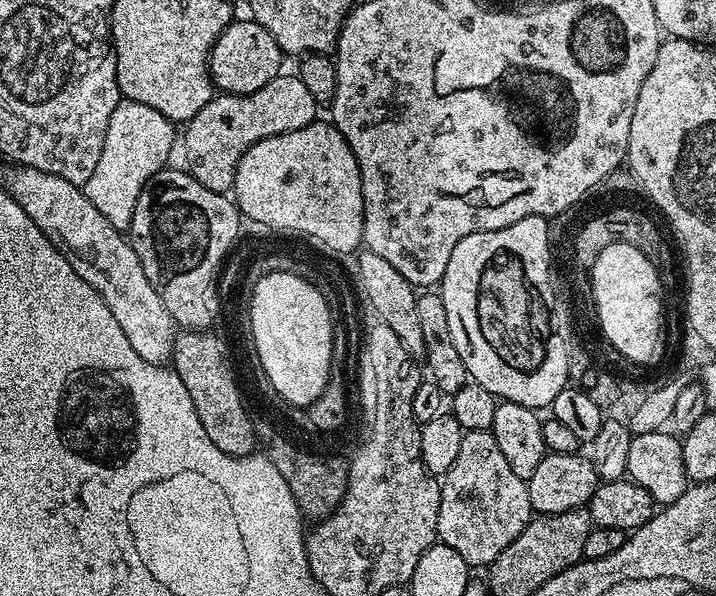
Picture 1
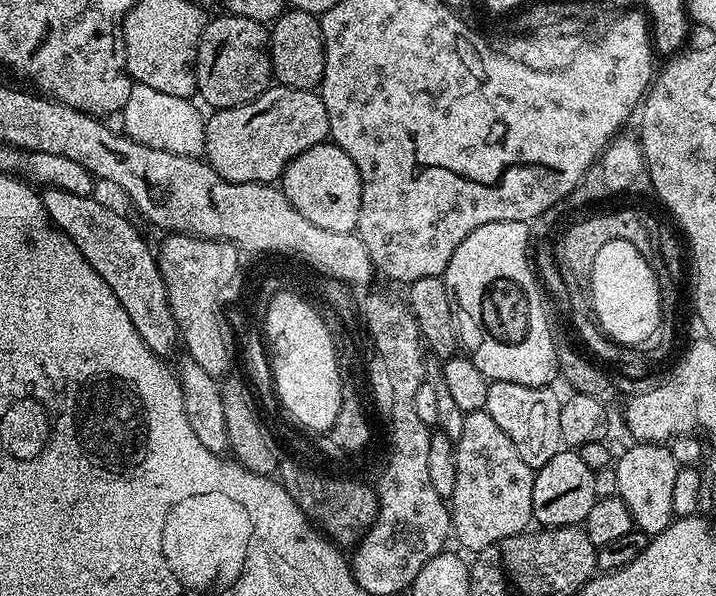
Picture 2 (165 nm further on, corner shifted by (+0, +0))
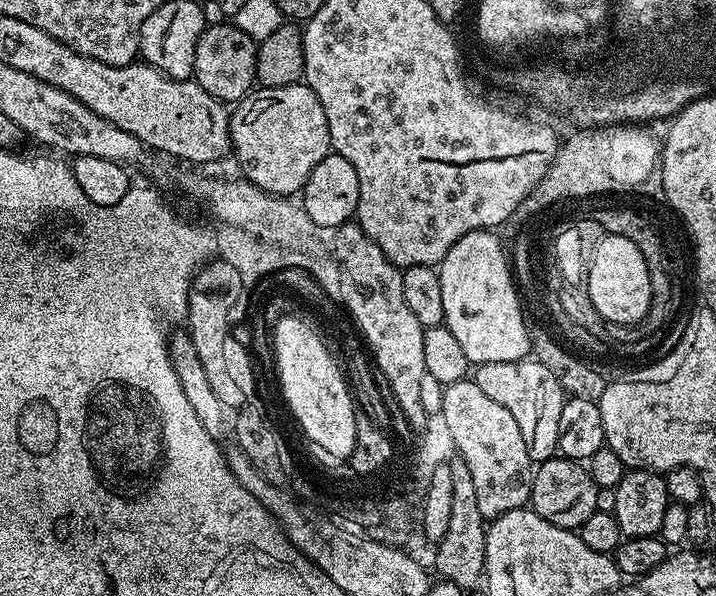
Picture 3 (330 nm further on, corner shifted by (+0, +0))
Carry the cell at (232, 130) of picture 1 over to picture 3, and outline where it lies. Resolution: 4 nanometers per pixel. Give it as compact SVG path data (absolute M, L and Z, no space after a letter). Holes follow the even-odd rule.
M303 82L277 88L257 87L231 109L228 129L232 139L230 152L233 157L236 155L236 160L244 171L241 172L243 179L249 180L271 196L292 198L295 197L295 192L296 195L303 193L314 166L318 166L322 158L329 156L332 146L326 110L322 110L322 102L318 102L314 90L310 90Z

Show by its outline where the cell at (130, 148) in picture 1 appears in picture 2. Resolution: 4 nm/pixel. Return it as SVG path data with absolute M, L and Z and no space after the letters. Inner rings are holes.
M133 83L127 104L120 114L125 135L139 144L152 149L166 150L167 153L199 157L204 150L205 117L190 98L178 98L177 95L165 94L151 89L142 83Z

